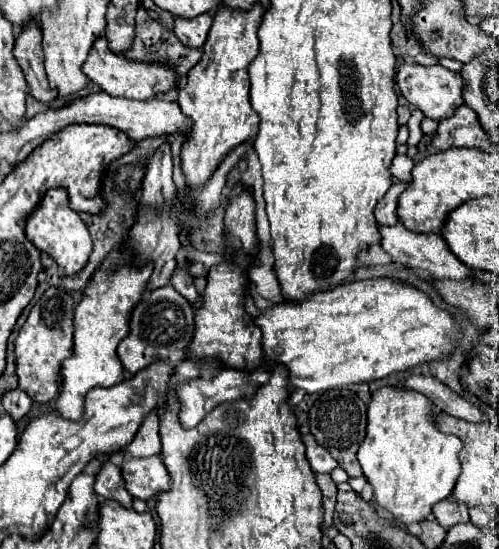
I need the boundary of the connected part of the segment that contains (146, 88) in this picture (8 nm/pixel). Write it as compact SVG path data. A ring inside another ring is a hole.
M100 36L92 50L90 56L86 58L82 72L94 82L98 84L104 92L108 92L110 96L120 96L120 98L134 98L134 100L146 100L152 98L156 94L168 94L168 92L176 92L178 90L178 76L176 70L172 68L172 64L152 64L152 62L138 62L138 60L128 60L124 54L112 52L108 48L108 40L104 36Z

